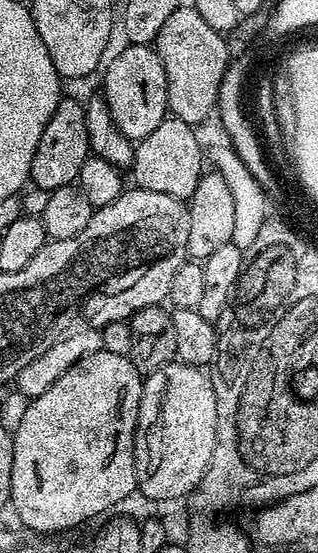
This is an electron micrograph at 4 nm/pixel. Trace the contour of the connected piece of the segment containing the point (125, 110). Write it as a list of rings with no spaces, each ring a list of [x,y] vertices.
[[[126,44],[123,47],[114,59],[111,57],[105,63],[106,75],[102,78],[100,94],[106,99],[108,112],[116,128],[120,128],[124,136],[128,136],[131,142],[137,144],[144,136],[148,136],[148,132],[153,132],[168,116],[166,109],[168,88],[164,76],[164,64],[160,64],[160,56],[153,45]]]

